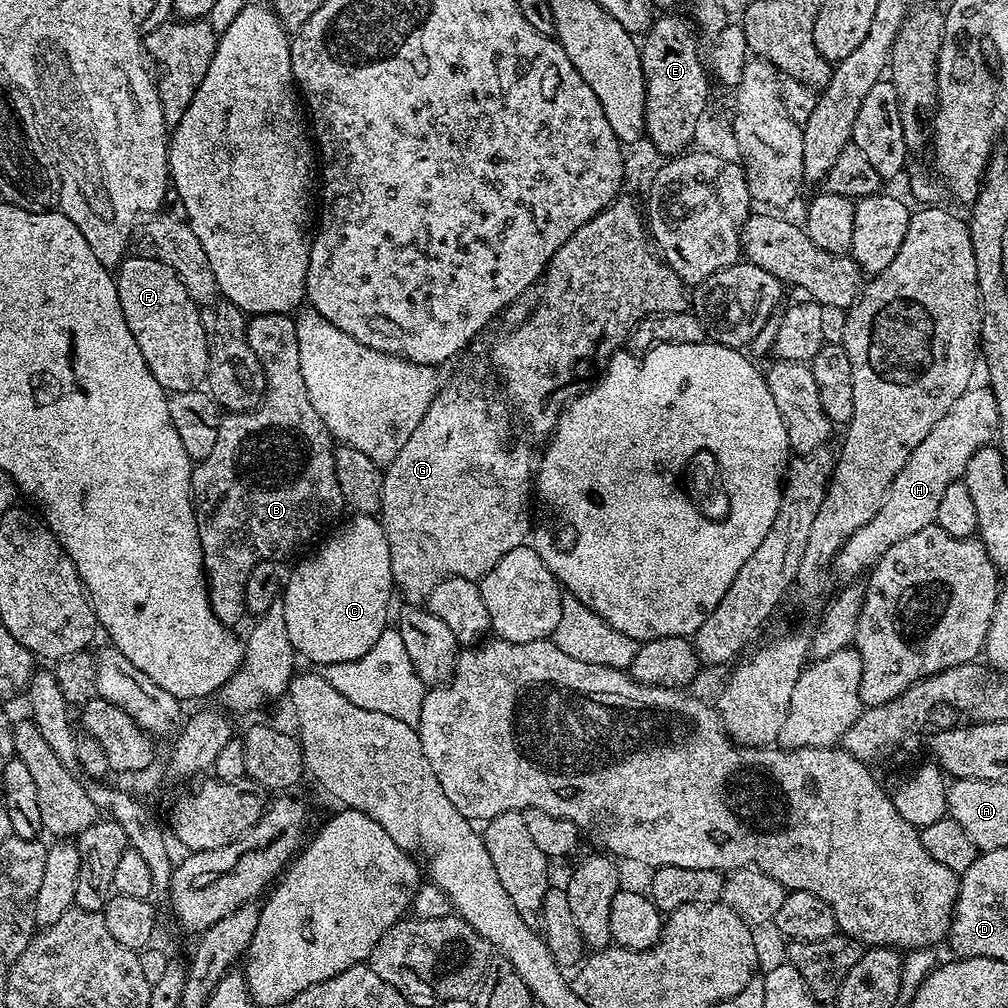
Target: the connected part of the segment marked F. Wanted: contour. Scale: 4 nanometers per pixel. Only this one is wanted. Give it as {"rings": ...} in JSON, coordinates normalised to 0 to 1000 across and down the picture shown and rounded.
{"rings":[[[127,252],[114,267],[113,277],[125,323],[129,323],[133,339],[137,339],[149,371],[157,375],[168,391],[198,385],[206,376],[204,331],[200,327],[198,306],[185,292],[185,284],[177,280],[173,268],[153,256]]]}

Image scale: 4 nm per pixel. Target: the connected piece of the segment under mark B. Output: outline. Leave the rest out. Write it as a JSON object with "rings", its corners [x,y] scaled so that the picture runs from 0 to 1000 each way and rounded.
{"rings":[[[280,310],[256,312],[245,318],[244,324],[248,347],[252,347],[262,368],[262,395],[249,409],[219,412],[212,446],[190,465],[190,503],[194,505],[200,538],[206,596],[214,612],[227,621],[244,611],[244,573],[256,558],[281,557],[281,552],[288,551],[297,540],[315,531],[325,516],[336,517],[343,508],[339,482],[333,477],[331,438],[319,415],[315,415],[315,407],[308,403],[308,391],[304,391],[304,379],[300,379],[293,316]]]}

